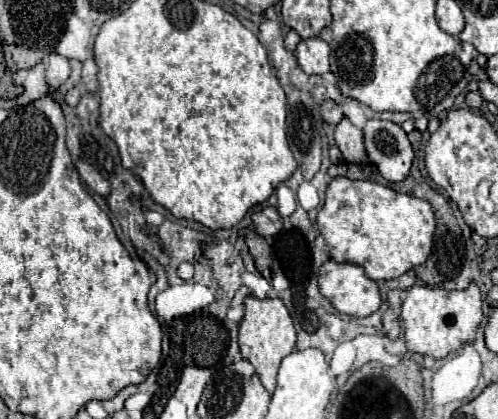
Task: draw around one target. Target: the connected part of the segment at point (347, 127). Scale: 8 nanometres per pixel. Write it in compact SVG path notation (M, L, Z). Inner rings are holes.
M344 118L334 128L334 140L346 162L354 162L354 164L368 162L368 156L364 150L364 140L362 140L362 130L356 128L348 118Z

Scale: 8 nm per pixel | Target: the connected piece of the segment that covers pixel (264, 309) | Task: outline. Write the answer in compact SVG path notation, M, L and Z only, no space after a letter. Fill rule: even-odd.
M246 296L244 308L246 308L246 314L244 314L244 318L240 322L240 330L238 330L240 352L246 360L250 360L254 364L262 386L272 394L276 388L276 374L278 374L278 366L280 366L282 358L288 356L296 348L294 322L280 298L260 300L254 296Z

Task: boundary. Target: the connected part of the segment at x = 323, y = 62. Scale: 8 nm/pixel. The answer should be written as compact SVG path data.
M322 38L300 40L294 54L296 54L300 68L306 74L326 74L326 72L330 72L330 64L328 64L330 46L326 46L326 42Z

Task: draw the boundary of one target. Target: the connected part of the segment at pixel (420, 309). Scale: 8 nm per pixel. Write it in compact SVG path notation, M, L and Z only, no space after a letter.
M470 282L470 286L462 292L414 284L412 288L406 290L402 300L406 346L410 352L418 352L422 356L446 358L446 354L458 350L462 342L470 342L474 338L480 320L482 320L482 298L476 282Z

